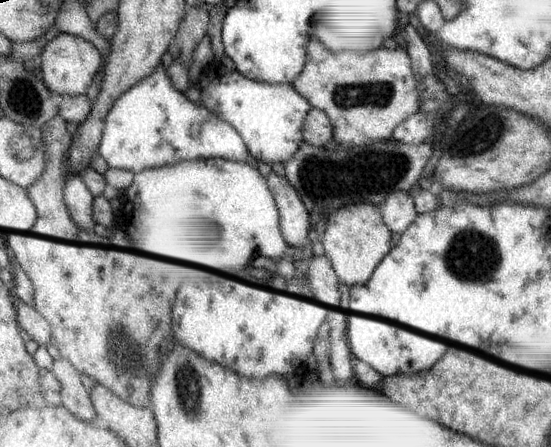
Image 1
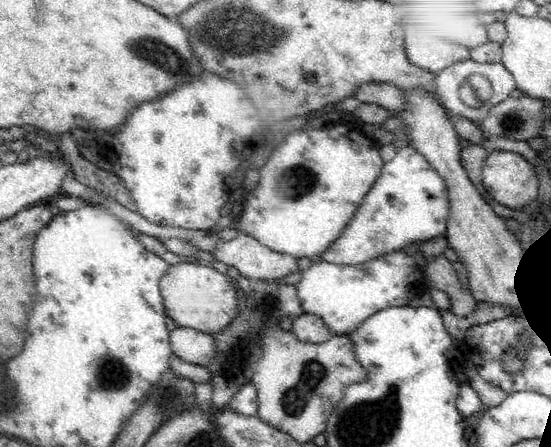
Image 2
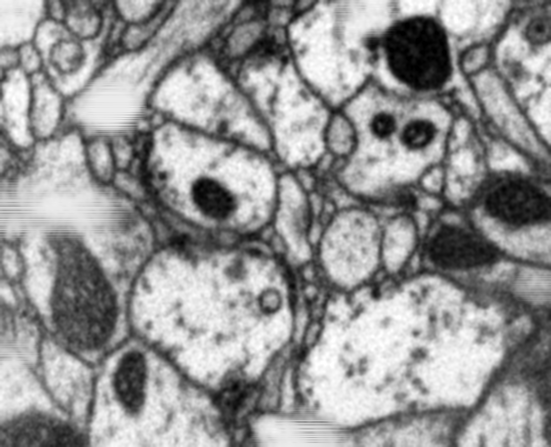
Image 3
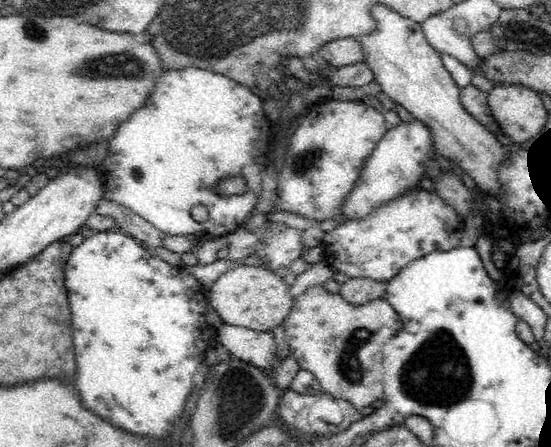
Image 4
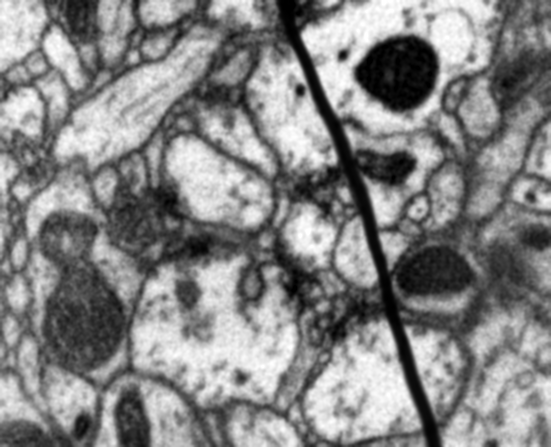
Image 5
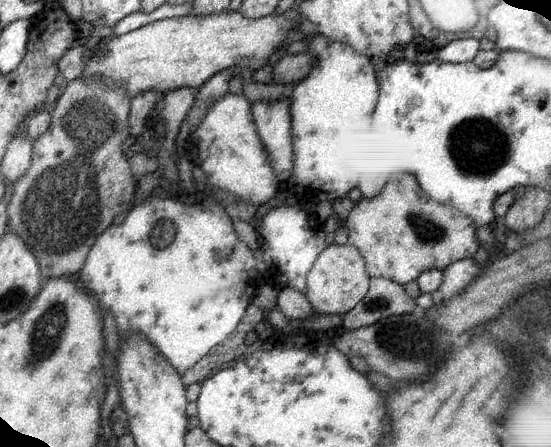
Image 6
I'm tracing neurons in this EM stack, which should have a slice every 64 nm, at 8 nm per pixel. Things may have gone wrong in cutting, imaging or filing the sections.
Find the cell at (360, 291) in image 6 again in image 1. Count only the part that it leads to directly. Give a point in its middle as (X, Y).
(356, 238)

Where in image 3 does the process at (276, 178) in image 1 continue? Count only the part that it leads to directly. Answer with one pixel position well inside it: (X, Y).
(291, 222)

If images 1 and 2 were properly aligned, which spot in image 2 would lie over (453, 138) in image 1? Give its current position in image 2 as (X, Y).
(214, 434)

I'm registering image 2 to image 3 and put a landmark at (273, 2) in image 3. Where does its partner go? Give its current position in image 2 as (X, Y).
(462, 303)

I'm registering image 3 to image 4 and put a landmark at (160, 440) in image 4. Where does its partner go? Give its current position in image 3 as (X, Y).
(500, 322)

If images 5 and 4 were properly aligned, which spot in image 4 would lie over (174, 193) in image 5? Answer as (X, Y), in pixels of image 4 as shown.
(324, 114)

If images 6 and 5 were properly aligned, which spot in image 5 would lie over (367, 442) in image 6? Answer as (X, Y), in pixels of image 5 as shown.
(441, 381)

